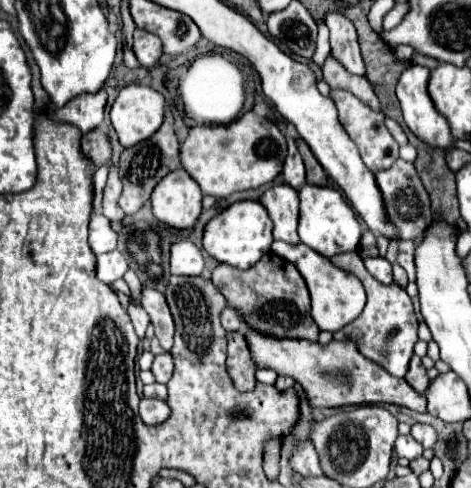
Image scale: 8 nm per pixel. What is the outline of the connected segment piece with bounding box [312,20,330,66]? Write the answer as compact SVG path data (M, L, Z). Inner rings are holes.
M316 20L316 26L318 26L318 42L316 42L316 54L312 58L313 62L316 62L318 66L322 66L322 62L326 60L326 54L330 52L330 44L328 44L328 26L324 22L318 22Z

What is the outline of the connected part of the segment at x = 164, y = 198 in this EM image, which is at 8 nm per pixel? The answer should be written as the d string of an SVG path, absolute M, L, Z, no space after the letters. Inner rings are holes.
M182 168L170 172L152 192L152 210L160 222L172 228L192 228L202 212L200 186Z

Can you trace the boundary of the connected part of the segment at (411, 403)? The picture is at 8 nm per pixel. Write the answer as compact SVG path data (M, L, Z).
M246 328L244 338L250 346L252 360L258 368L270 368L278 376L290 376L302 386L306 400L312 406L336 408L348 404L398 404L416 412L426 412L426 398L418 394L404 378L394 378L376 362L370 362L360 354L352 340L330 340L326 346L312 340L298 338L276 338L252 328Z

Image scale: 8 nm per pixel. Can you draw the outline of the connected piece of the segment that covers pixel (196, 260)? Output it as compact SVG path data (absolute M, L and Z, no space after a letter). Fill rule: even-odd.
M180 240L170 250L170 272L176 276L200 276L204 268L202 252L190 242Z

